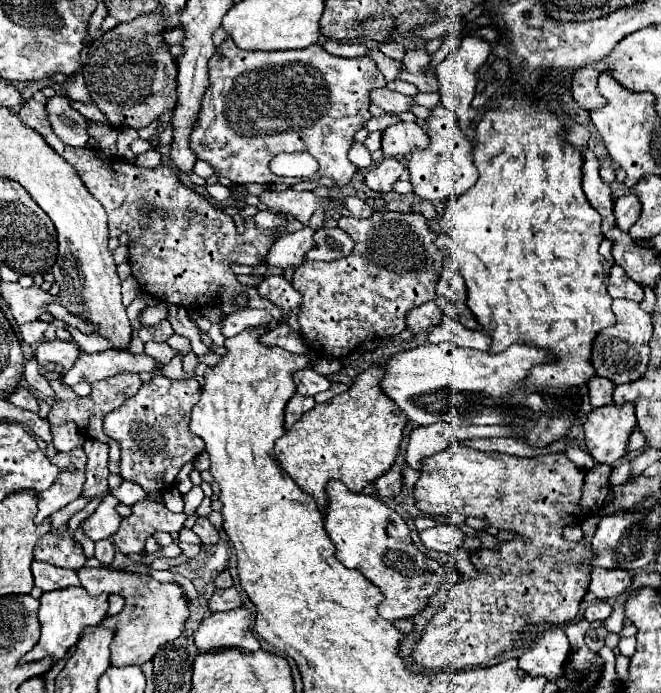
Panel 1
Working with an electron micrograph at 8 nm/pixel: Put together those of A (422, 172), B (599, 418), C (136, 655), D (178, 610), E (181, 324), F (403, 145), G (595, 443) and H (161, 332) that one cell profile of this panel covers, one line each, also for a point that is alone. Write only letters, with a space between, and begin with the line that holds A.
A
B G
C D
E
F
H

